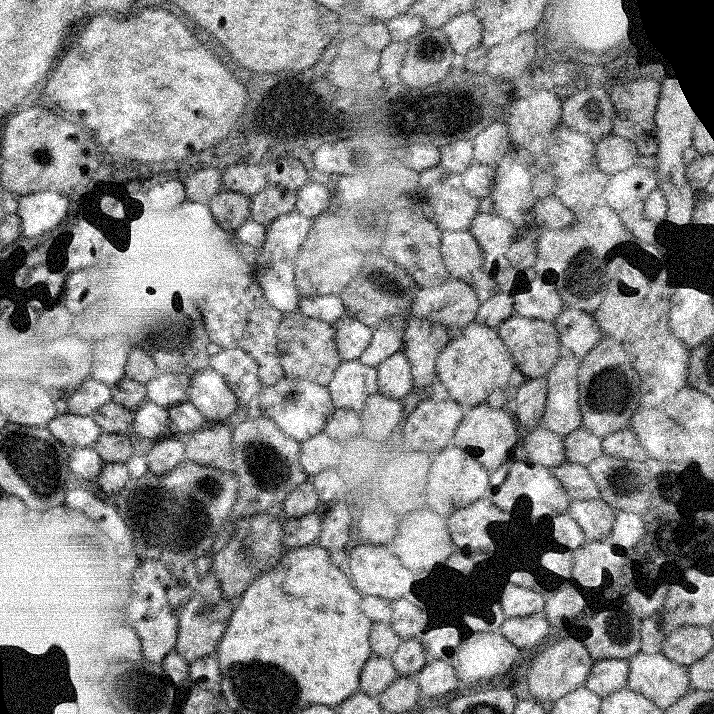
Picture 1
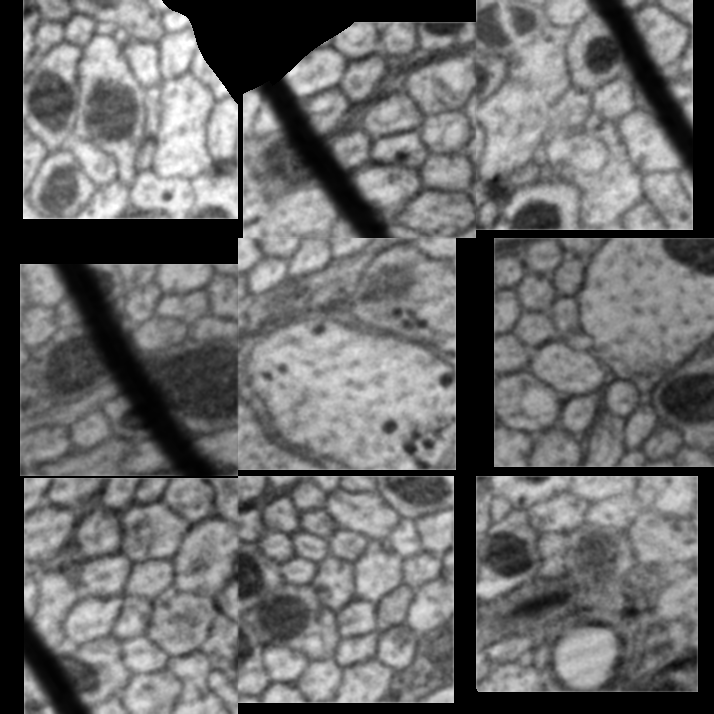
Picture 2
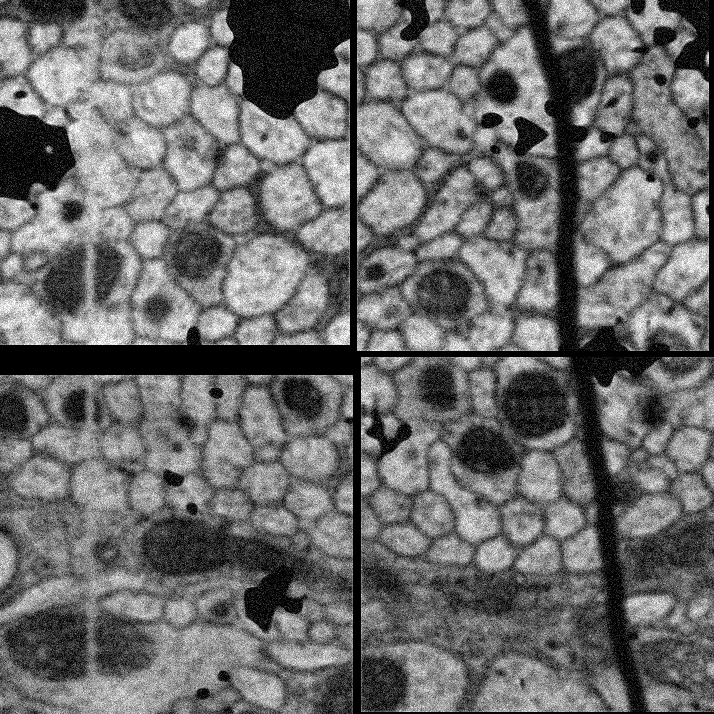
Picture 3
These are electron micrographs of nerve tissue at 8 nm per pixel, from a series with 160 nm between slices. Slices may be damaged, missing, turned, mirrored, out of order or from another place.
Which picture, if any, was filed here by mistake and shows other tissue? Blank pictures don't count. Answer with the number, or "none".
none

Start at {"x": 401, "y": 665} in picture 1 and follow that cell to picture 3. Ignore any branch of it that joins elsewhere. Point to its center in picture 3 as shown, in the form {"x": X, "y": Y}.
{"x": 441, "y": 38}

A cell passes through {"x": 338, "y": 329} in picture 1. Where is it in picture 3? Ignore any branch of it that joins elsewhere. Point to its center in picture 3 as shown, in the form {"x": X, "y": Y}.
{"x": 389, "y": 346}

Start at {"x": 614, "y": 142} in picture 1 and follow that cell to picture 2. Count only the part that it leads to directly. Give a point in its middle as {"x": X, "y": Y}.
{"x": 562, "y": 513}

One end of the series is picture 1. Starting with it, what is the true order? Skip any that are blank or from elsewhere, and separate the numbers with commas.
1, 2, 3

